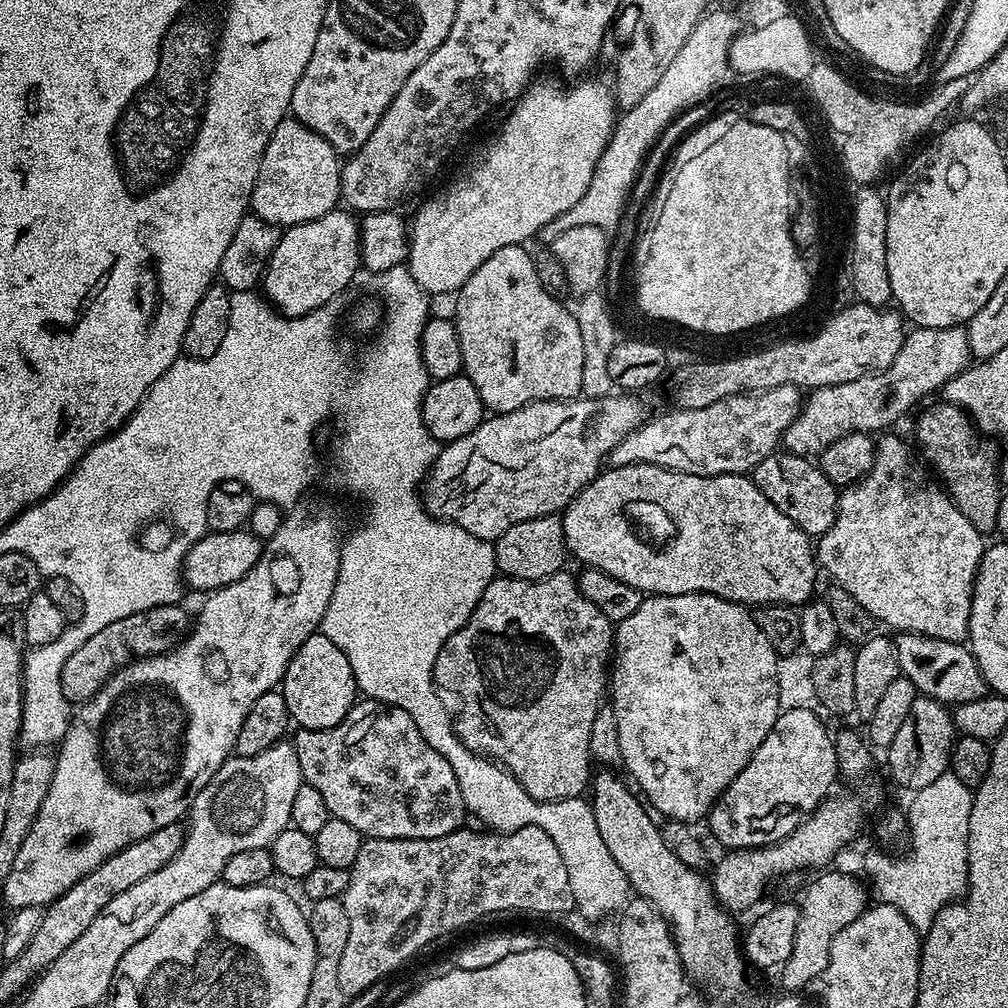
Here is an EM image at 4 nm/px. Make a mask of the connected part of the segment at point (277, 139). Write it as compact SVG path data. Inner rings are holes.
M285 118L274 126L270 142L260 159L258 178L250 201L251 211L258 218L277 226L291 226L322 218L341 203L341 157L314 130L300 120Z

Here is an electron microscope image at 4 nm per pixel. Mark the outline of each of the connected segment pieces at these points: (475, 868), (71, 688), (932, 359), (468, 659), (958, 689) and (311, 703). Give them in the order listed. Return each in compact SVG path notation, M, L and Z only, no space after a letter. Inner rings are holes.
M522 826L518 830L513 832L505 832L503 834L495 830L480 830L484 832L464 832L465 830L457 830L446 834L440 838L378 838L377 840L368 838L365 839L362 850L358 850L358 858L354 858L352 867L348 873L348 885L343 894L344 909L346 910L346 918L350 918L350 939L346 942L346 954L342 954L342 963L338 966L338 982L342 986L342 994L345 998L351 998L362 994L370 986L381 983L385 978L383 976L388 976L391 972L396 972L408 959L411 958L415 952L420 952L423 950L427 944L432 944L435 942L439 936L444 936L447 932L456 932L459 928L464 928L467 924L472 924L475 920L480 920L483 916L492 916L495 912L533 912L536 916L556 916L559 912L573 911L576 908L576 896L570 890L570 874L566 874L566 862L562 862L562 854L558 850L558 846L554 846L554 838L550 838L550 834L546 834L546 830L542 830L538 826Z
M179 603L154 606L145 612L130 614L130 618L110 622L106 630L98 630L98 634L94 634L90 642L82 642L62 666L62 694L73 702L87 702L113 673L133 658L155 656L175 648L190 631L190 616L188 620L187 610L180 607Z
M963 327L909 331L898 358L894 358L890 366L850 382L811 389L803 397L800 413L784 432L783 447L795 456L816 458L845 433L876 434L891 429L888 427L903 412L910 411L931 392L939 393L946 382L969 367L972 359L968 334Z
M568 570L550 574L541 580L516 580L512 576L497 575L482 594L478 606L470 614L470 618L442 646L438 658L432 667L432 678L437 689L449 697L456 696L460 709L454 712L454 727L458 738L472 752L483 756L506 769L512 777L522 785L526 794L535 800L575 800L585 795L594 772L594 761L590 750L590 730L594 726L594 718L600 712L606 700L606 689L610 684L610 661L614 656L614 624L582 594L580 581Z
M917 632L899 633L894 643L900 663L900 675L914 682L919 695L949 706L974 702L989 695L989 686L982 678L982 670L978 670L972 649L963 643L946 642L942 638L930 638Z
M317 630L290 658L288 669L282 681L282 691L286 698L286 710L291 723L300 728L310 730L326 730L338 726L346 718L346 714L357 703L358 689L354 670L350 670L350 662L330 638Z

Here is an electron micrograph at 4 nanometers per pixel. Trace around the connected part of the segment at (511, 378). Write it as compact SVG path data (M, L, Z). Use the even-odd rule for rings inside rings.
M515 244L514 246L502 246L502 250L494 250L494 254L490 254L490 258L486 258L486 262L482 262L482 266L478 266L478 270L474 270L474 274L470 274L468 281L454 296L454 300L456 300L454 323L458 330L458 342L462 346L462 362L464 363L462 372L463 375L470 378L470 382L474 382L485 409L492 414L513 412L522 406L533 404L535 400L574 400L581 395L582 330L578 326L575 315L569 309L567 312L560 305L561 301L557 297L546 294L546 290L542 290L542 282L538 282L538 270L534 270L533 253L531 251L528 253L526 249L527 247Z

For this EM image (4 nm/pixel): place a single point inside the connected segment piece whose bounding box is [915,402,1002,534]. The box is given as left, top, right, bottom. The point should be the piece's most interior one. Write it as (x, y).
(950, 440)

